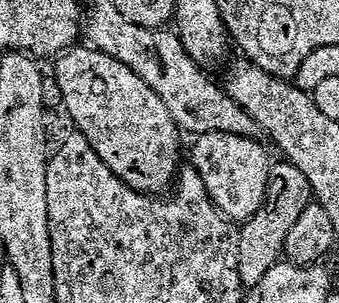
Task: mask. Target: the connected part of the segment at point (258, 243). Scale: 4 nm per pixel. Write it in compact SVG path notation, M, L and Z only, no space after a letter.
M276 161L271 168L271 183L267 186L267 198L261 209L242 223L239 239L241 240L241 260L239 271L244 283L258 284L263 277L284 257L286 241L293 224L301 217L307 205L313 202L313 191L305 172L294 161Z

